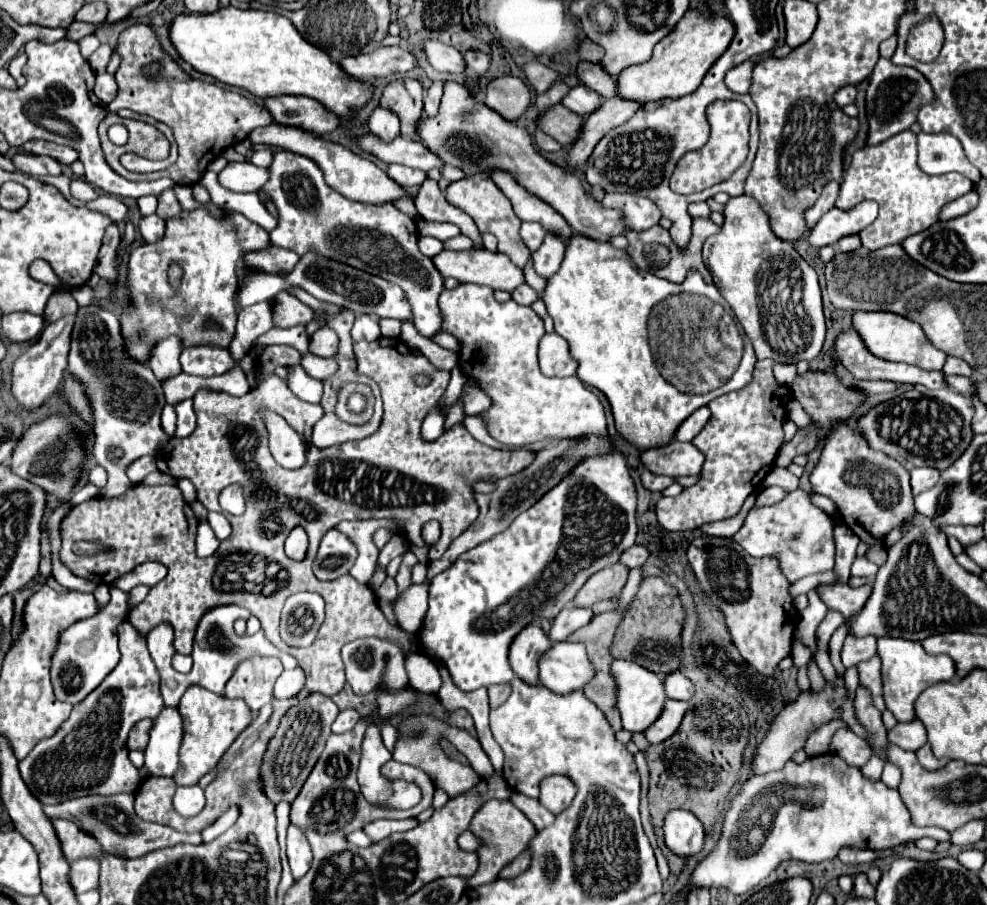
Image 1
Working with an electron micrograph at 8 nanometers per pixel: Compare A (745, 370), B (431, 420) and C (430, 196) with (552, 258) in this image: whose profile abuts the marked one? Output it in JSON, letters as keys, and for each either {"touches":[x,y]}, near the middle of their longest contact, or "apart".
{"A":{"touches":[560,263]},"B":"apart","C":"apart"}

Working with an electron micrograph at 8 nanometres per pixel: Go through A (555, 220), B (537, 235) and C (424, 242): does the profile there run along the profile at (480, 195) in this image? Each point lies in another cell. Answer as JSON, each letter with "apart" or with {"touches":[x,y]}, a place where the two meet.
{"A":{"touches":[505,195]},"B":{"touches":[521,240]},"C":"apart"}

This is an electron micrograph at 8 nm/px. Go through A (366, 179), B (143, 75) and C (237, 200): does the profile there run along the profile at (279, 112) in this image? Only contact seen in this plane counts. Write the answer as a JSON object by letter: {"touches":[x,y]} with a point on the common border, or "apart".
{"A":{"touches":[297,127]},"B":{"touches":[269,113]},"C":"apart"}

